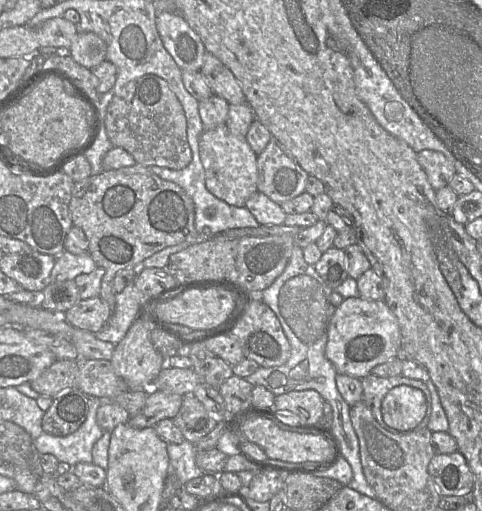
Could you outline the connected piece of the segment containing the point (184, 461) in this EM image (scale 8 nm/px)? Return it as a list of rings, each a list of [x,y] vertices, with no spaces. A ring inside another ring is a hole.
[[[187,440],[167,445],[171,472],[182,484],[205,474],[195,463],[196,453],[196,446]]]

